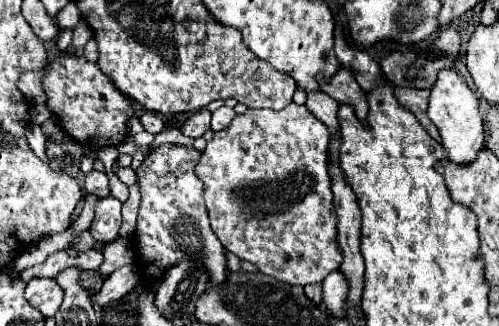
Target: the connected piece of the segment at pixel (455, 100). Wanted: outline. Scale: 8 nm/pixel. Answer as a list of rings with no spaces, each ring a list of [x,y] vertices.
[[[441,70],[435,86],[431,88],[431,100],[429,100],[429,118],[437,126],[443,148],[449,152],[449,160],[453,164],[465,166],[469,162],[475,162],[479,150],[483,148],[483,118],[479,114],[479,100],[475,92],[463,82],[463,76],[457,70]]]

